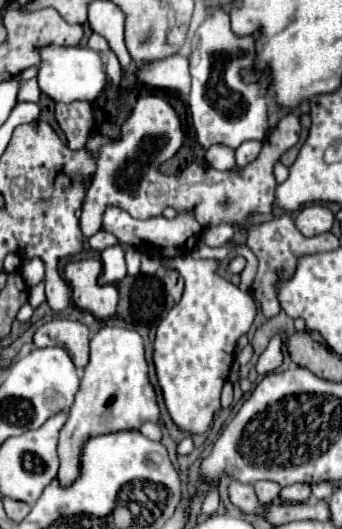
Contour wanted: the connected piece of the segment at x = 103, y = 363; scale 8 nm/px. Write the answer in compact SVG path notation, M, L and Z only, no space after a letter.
M103 327L103 329L99 329L91 339L89 365L85 367L81 387L75 395L75 403L69 409L69 419L63 425L61 435L59 435L61 467L59 467L57 477L59 477L61 485L73 483L75 477L79 475L79 453L81 453L81 445L83 445L85 439L89 439L93 435L101 435L101 433L121 431L121 429L139 429L139 425L143 421L157 423L157 419L159 419L159 407L157 407L155 391L153 391L149 377L147 377L147 361L145 361L141 335L134 328Z

